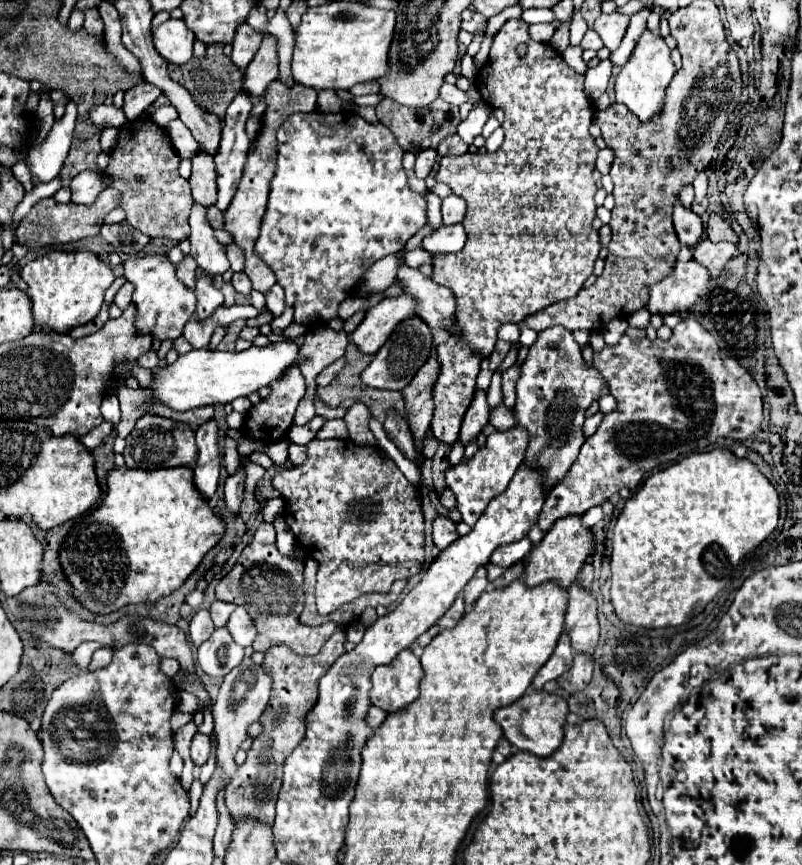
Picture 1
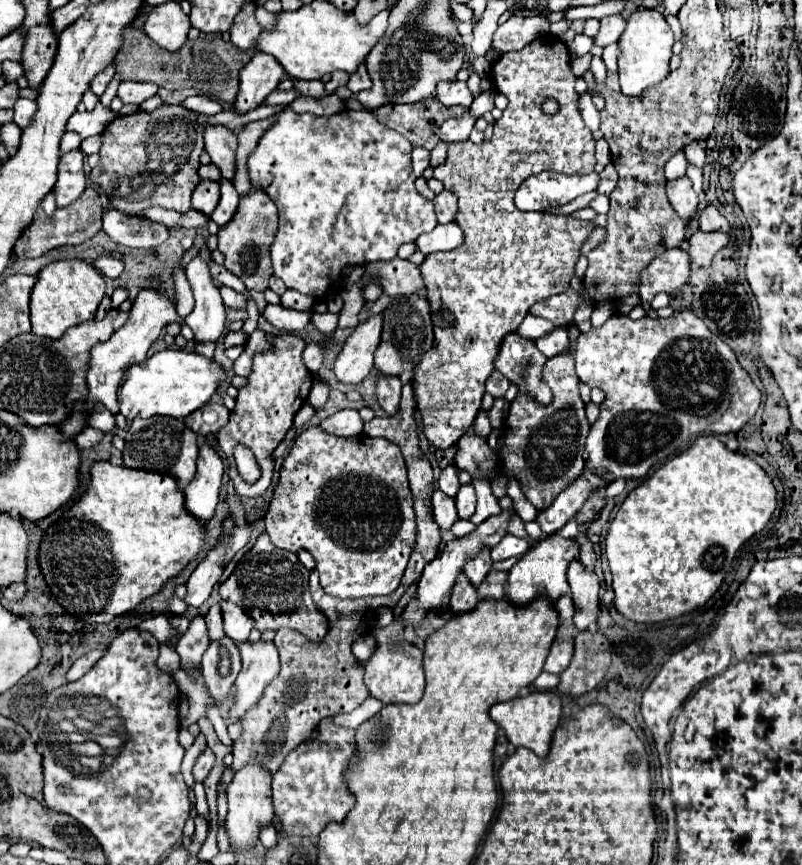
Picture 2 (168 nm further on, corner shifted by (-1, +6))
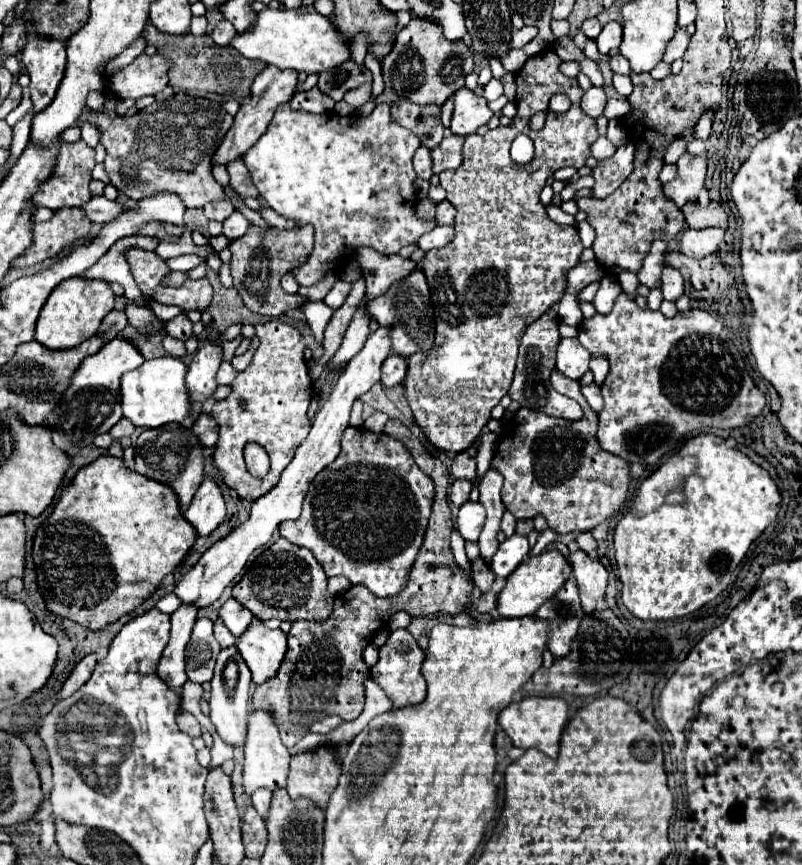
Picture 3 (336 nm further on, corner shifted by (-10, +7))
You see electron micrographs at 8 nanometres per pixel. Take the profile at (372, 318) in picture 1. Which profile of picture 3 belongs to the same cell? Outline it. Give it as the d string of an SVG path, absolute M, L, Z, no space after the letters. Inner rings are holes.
M379 326L375 332L371 332L367 336L365 346L361 348L361 352L357 352L349 360L349 364L343 368L337 384L333 386L331 396L319 408L319 412L317 412L317 416L315 416L315 420L311 424L309 436L297 448L295 458L283 470L277 486L273 486L265 496L261 496L259 500L255 500L249 518L243 524L239 524L233 532L229 532L225 538L221 538L219 542L215 542L207 552L203 552L203 556L199 558L199 562L187 574L183 574L183 578L175 586L175 594L181 598L181 602L199 602L201 608L205 608L211 602L215 602L221 596L221 592L225 590L227 584L233 582L233 578L243 570L243 566L245 566L247 558L251 556L251 552L255 548L267 544L271 540L275 528L281 522L299 518L301 504L303 504L303 498L305 498L305 494L309 490L309 484L339 454L341 434L349 426L349 412L351 412L353 400L359 398L361 394L365 394L375 382L379 382L381 366L383 366L383 362L385 362L387 356L389 356L389 330L385 330L383 326Z

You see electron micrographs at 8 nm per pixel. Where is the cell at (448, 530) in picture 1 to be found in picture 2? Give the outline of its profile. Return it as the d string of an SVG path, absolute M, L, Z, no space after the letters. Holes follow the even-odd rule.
M440 489L434 491L434 495L432 495L432 513L434 513L434 519L440 525L440 529L450 529L458 521L454 497L444 495Z

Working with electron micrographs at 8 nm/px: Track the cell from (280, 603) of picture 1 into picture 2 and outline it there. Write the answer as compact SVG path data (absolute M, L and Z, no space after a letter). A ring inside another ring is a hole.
M262 533L256 545L240 559L228 581L220 585L220 597L238 603L256 621L256 629L260 631L290 627L306 635L310 641L320 641L328 633L328 619L310 595L308 577L310 571L294 553L274 547L268 533Z

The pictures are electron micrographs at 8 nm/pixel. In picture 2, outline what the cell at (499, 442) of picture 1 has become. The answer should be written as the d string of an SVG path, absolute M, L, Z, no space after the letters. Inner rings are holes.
M462 485L456 495L456 507L458 507L458 519L470 519L476 511L476 493L472 485Z

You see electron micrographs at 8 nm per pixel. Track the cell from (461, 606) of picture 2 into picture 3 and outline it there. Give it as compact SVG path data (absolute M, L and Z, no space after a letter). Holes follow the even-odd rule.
M481 558L471 560L471 572L473 572L473 582L481 592L489 592L491 584L495 580L495 574L491 572L489 566L485 566L485 562L481 562Z

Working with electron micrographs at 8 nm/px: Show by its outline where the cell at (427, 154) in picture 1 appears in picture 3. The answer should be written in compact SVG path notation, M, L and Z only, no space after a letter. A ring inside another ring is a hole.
M421 146L415 156L413 156L413 168L417 172L419 178L423 180L429 180L433 176L433 160L431 160L431 150Z

